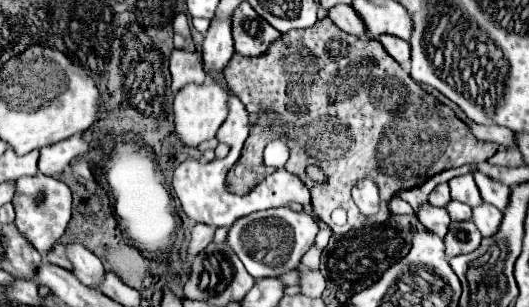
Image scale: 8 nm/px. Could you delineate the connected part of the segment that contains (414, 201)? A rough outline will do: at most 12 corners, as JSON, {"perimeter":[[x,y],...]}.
{"perimeter":[[472,165],[442,171],[428,181],[400,191],[400,197],[414,209],[428,201],[438,183],[462,173],[472,173]]}

